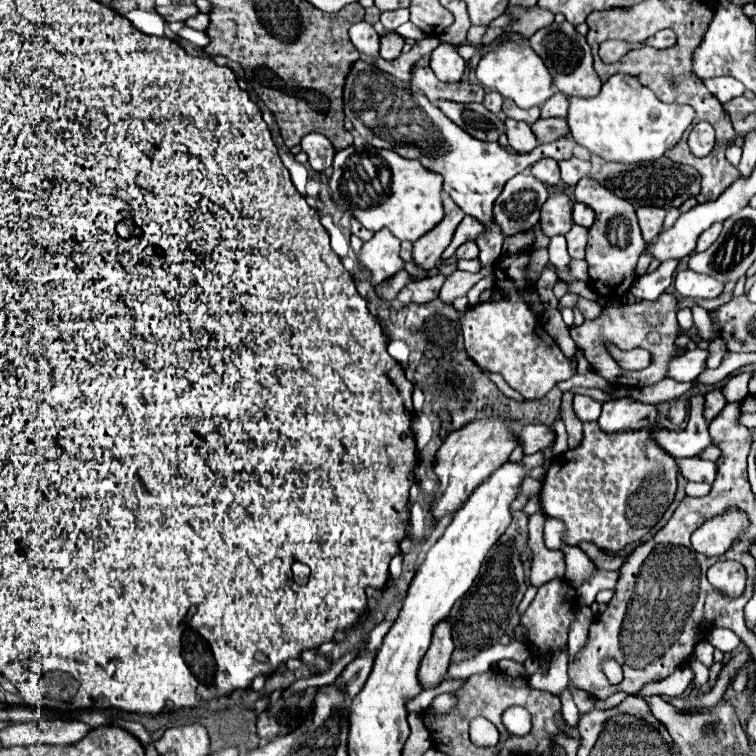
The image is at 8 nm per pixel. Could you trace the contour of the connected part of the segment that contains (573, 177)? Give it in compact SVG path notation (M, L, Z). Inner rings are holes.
M578 157L560 161L560 171L562 171L562 181L566 185L576 185L584 175L590 173L590 161L582 161Z

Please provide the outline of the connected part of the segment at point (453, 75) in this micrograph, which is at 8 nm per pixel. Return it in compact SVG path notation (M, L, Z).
M440 43L432 53L430 53L430 69L434 75L444 81L444 83L456 83L462 79L466 61L458 55L456 47L450 43Z

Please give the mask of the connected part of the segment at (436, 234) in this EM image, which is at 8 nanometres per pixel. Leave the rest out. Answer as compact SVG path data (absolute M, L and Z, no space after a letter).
M444 197L442 205L444 205L444 219L428 235L422 235L414 243L414 251L412 251L414 261L424 269L432 269L436 265L442 251L450 245L450 239L458 223L464 217L464 211L460 211L460 207L450 197Z

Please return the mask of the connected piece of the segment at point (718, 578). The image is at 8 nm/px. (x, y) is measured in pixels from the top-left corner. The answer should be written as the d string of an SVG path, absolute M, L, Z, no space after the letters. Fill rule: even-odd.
M720 559L708 569L708 581L726 599L738 599L744 593L744 585L746 585L744 565L738 561Z

